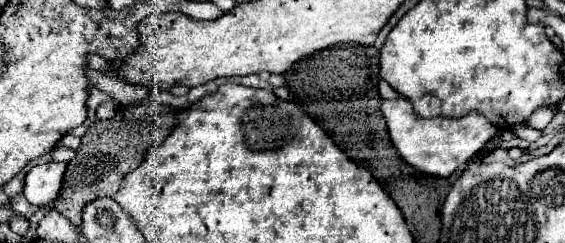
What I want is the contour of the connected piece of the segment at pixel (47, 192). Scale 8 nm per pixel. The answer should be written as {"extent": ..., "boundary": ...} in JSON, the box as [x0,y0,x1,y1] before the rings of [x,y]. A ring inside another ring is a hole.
{"extent":[24,163,68,207],"boundary":[[[44,163],[36,165],[26,173],[26,185],[24,185],[24,197],[36,205],[44,207],[50,205],[62,187],[62,175],[68,163]]]}

